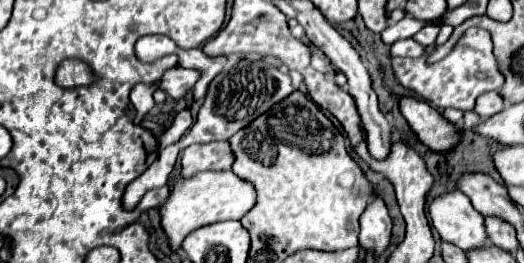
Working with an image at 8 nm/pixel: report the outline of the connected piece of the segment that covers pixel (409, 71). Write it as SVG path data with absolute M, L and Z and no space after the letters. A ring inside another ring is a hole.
M478 27L468 29L462 35L462 39L456 43L452 53L448 57L444 57L442 61L430 65L422 57L418 57L418 59L392 57L392 71L404 89L412 91L426 103L434 105L436 109L454 107L460 111L472 111L478 95L488 93L488 91L498 91L504 83L504 77L502 77L502 73L498 73L498 63L494 61L494 55L492 55L490 33L486 29L478 29Z

